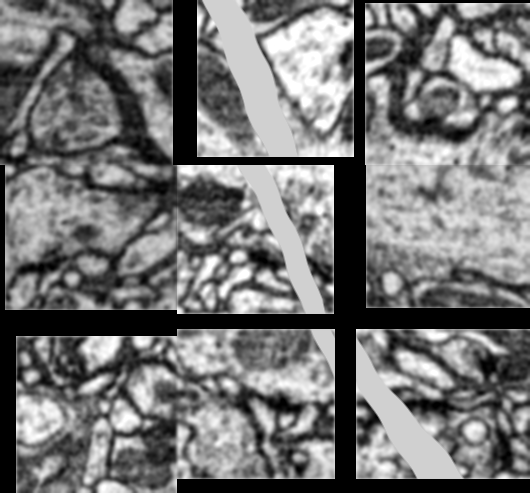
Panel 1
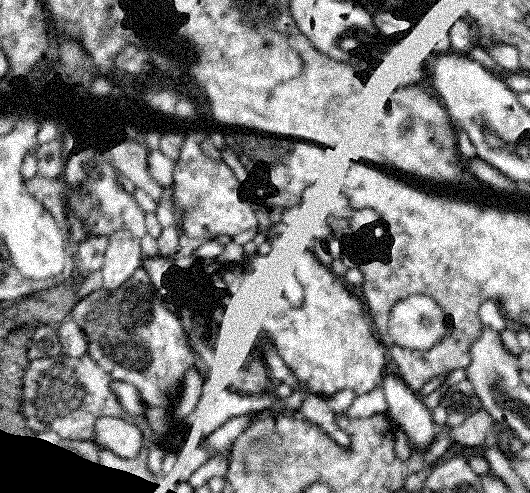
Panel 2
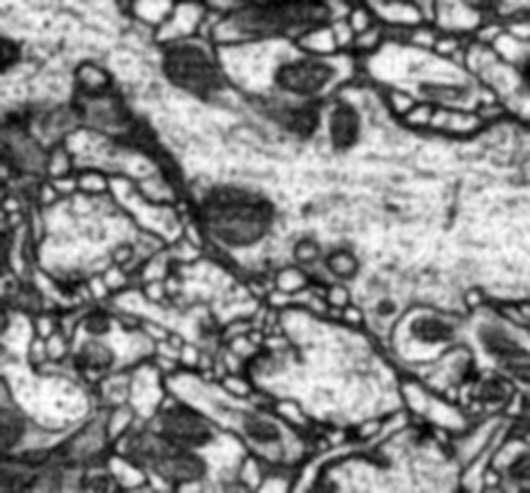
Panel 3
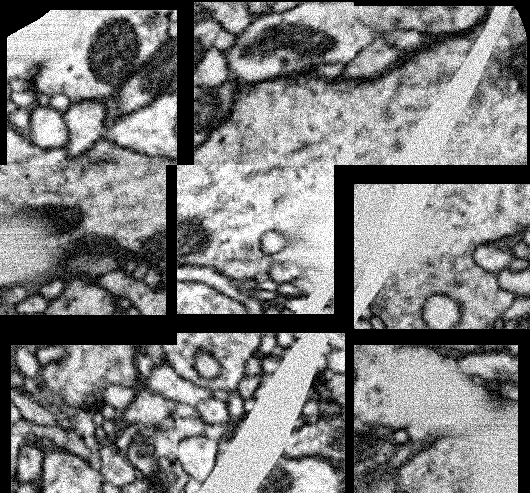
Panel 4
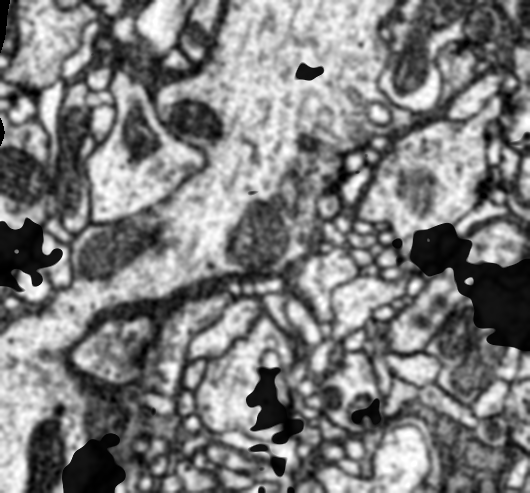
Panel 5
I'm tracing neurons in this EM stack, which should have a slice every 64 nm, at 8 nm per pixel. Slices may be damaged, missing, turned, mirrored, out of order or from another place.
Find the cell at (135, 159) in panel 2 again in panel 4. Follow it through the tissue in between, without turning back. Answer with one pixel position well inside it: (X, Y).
(147, 408)

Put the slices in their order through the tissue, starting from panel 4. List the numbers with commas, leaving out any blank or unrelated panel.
4, 2, 3, 5, 1

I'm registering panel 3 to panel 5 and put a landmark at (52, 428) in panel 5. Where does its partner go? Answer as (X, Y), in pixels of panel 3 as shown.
(12, 53)

